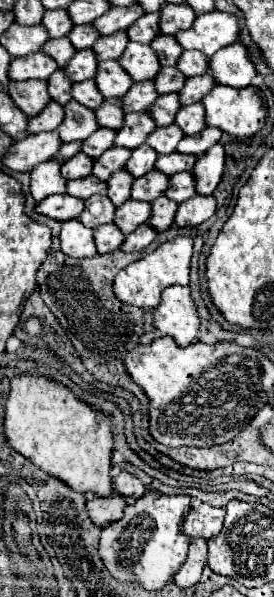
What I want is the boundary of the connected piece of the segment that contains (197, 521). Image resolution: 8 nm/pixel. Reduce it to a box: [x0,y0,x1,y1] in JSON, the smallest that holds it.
[183,504,225,540]

